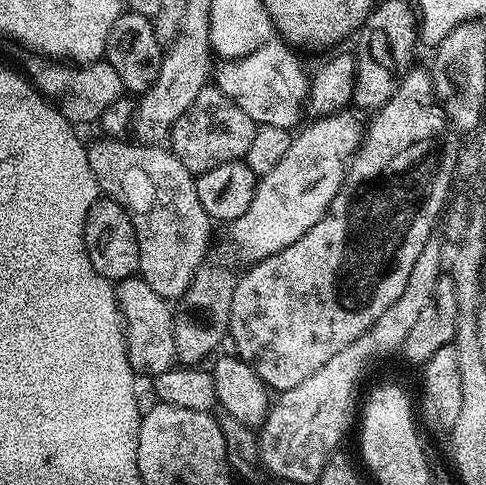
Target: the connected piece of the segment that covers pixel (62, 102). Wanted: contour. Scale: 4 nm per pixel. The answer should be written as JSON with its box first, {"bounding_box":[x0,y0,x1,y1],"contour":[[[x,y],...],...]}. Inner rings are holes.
{"bounding_box":[24,56,123,124],"contour":[[[29,56],[24,73],[50,102],[54,103],[61,115],[74,124],[80,122],[100,123],[103,112],[123,97],[119,72],[108,60],[88,64],[70,64],[44,56]],[[29,73],[29,74],[28,74]]]}

